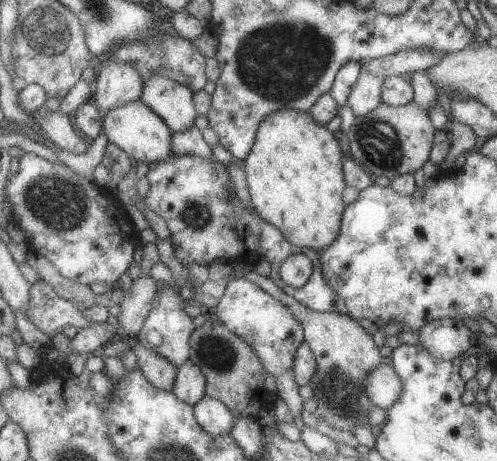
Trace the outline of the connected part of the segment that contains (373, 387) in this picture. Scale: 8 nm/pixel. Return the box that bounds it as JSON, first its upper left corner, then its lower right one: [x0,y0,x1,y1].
[365,361,404,409]

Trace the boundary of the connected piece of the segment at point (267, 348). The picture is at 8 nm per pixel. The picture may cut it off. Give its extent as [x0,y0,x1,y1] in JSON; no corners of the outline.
[216,277,306,416]

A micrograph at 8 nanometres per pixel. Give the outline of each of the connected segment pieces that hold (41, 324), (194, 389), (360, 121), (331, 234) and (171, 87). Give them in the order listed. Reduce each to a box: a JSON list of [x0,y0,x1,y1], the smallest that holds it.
[[29,280,90,339],[173,359,206,406],[347,102,435,178],[245,109,348,251],[142,74,199,133]]

